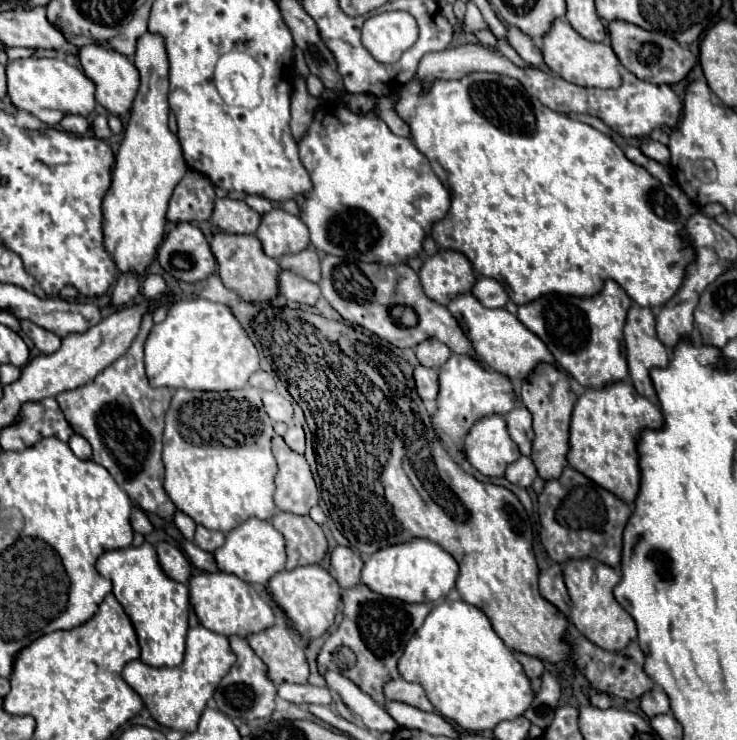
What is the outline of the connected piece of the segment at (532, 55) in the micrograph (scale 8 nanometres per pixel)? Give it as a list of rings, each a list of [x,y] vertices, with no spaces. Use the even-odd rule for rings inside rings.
[[[507,26],[507,42],[517,50],[517,54],[531,66],[543,66],[541,62],[541,50],[533,44],[535,40],[527,34],[523,34],[515,26]]]

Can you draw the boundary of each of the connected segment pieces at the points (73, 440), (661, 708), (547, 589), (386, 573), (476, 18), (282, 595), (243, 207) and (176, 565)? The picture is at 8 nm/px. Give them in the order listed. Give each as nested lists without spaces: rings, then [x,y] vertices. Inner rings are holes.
[[[73,434],[69,438],[69,446],[71,446],[71,450],[73,450],[73,454],[77,458],[81,458],[81,460],[89,460],[91,458],[91,446],[89,446],[89,442],[83,436]]]
[[[655,686],[653,690],[649,690],[643,698],[641,698],[641,710],[653,718],[659,714],[667,714],[669,712],[669,698],[665,694],[665,690],[661,690],[659,686]]]
[[[553,564],[551,568],[543,570],[539,574],[539,590],[545,600],[549,600],[553,606],[557,606],[565,616],[569,616],[571,600],[563,582],[563,572],[559,564]]]
[[[411,538],[409,542],[393,544],[371,554],[363,566],[361,582],[387,598],[397,598],[403,602],[437,602],[455,586],[457,574],[457,562],[441,546],[425,538]]]
[[[469,2],[469,4],[467,4],[467,14],[465,14],[465,26],[463,26],[463,30],[465,30],[465,32],[489,30],[487,22],[483,20],[483,16],[481,16],[479,8],[477,8],[473,2]]]
[[[319,564],[299,566],[299,568],[289,570],[289,572],[287,570],[277,572],[269,580],[267,592],[285,610],[285,614],[291,620],[293,628],[303,638],[317,638],[317,636],[321,636],[333,624],[337,606],[341,602],[341,586],[339,586],[339,582]]]
[[[217,198],[213,210],[213,224],[231,234],[255,234],[261,224],[261,214],[249,208],[243,200]]]
[[[159,542],[157,544],[157,554],[159,554],[159,562],[161,568],[165,570],[165,574],[181,584],[187,584],[191,578],[191,564],[187,560],[187,556],[173,544],[169,542]]]

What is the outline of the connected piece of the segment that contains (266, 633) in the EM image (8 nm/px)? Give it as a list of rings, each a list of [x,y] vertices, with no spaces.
[[[275,624],[269,630],[263,630],[259,634],[247,636],[249,646],[255,650],[255,654],[269,666],[269,678],[279,686],[283,682],[293,682],[293,684],[307,684],[309,678],[309,664],[305,658],[305,652],[301,646],[295,644],[293,634],[287,630],[285,624]]]

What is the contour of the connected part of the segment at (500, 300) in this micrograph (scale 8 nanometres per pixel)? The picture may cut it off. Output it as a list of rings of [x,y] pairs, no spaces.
[[[479,276],[477,282],[471,288],[471,294],[487,308],[503,308],[509,296],[505,294],[505,288],[495,278]]]

